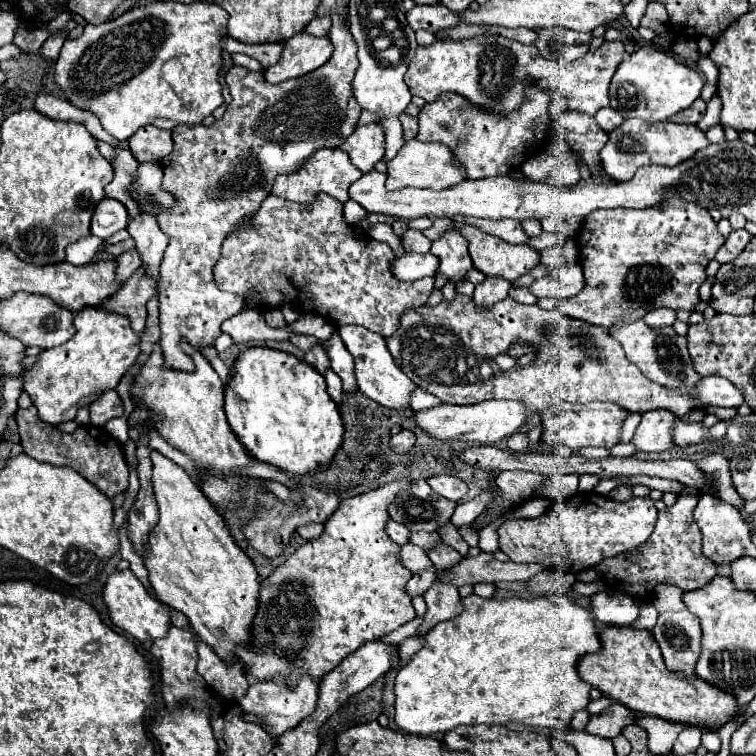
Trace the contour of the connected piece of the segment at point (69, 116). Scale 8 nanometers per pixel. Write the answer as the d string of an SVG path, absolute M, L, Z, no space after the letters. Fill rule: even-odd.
M38 93L36 95L36 103L34 109L48 115L50 119L60 119L60 121L76 121L86 125L86 129L100 141L106 141L112 145L112 141L116 141L112 135L106 135L106 131L102 129L102 125L98 123L98 117L92 111L82 111L70 103L66 103L66 99L60 99L56 95L46 95L46 93Z

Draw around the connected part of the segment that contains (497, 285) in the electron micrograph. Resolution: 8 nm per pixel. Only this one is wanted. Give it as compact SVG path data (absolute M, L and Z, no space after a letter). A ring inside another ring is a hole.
M486 277L486 281L478 283L474 289L474 301L478 307L490 307L508 297L508 289L512 287L510 281L502 277Z

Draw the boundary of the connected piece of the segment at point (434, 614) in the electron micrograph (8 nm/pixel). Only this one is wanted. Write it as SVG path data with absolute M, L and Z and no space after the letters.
M436 581L424 593L424 601L426 601L426 613L422 617L422 625L416 631L418 637L424 637L438 621L452 619L462 611L460 595L454 585L446 585L446 583Z

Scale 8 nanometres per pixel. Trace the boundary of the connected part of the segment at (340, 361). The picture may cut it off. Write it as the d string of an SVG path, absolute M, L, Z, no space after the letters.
M338 333L328 339L328 357L332 361L332 371L344 383L344 391L356 393L358 387L356 387L356 379L354 379L354 361L352 361L352 355L346 351Z

